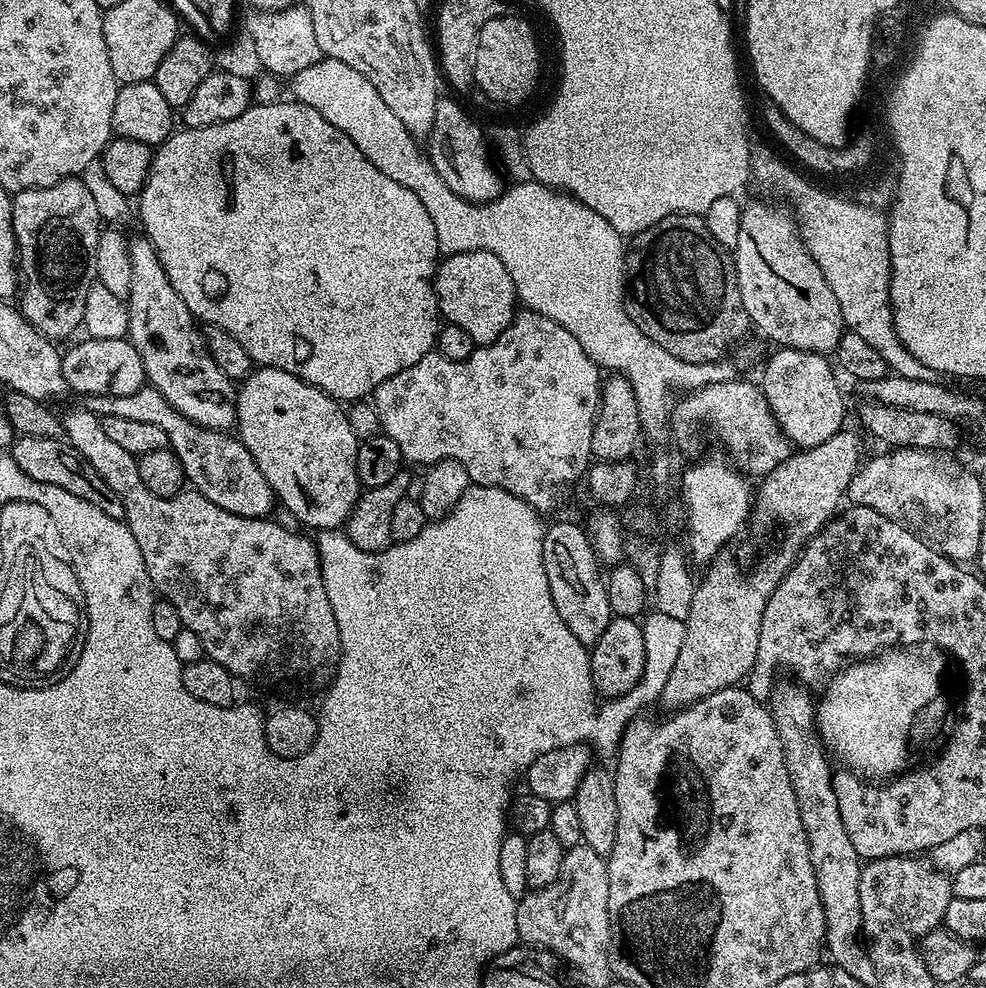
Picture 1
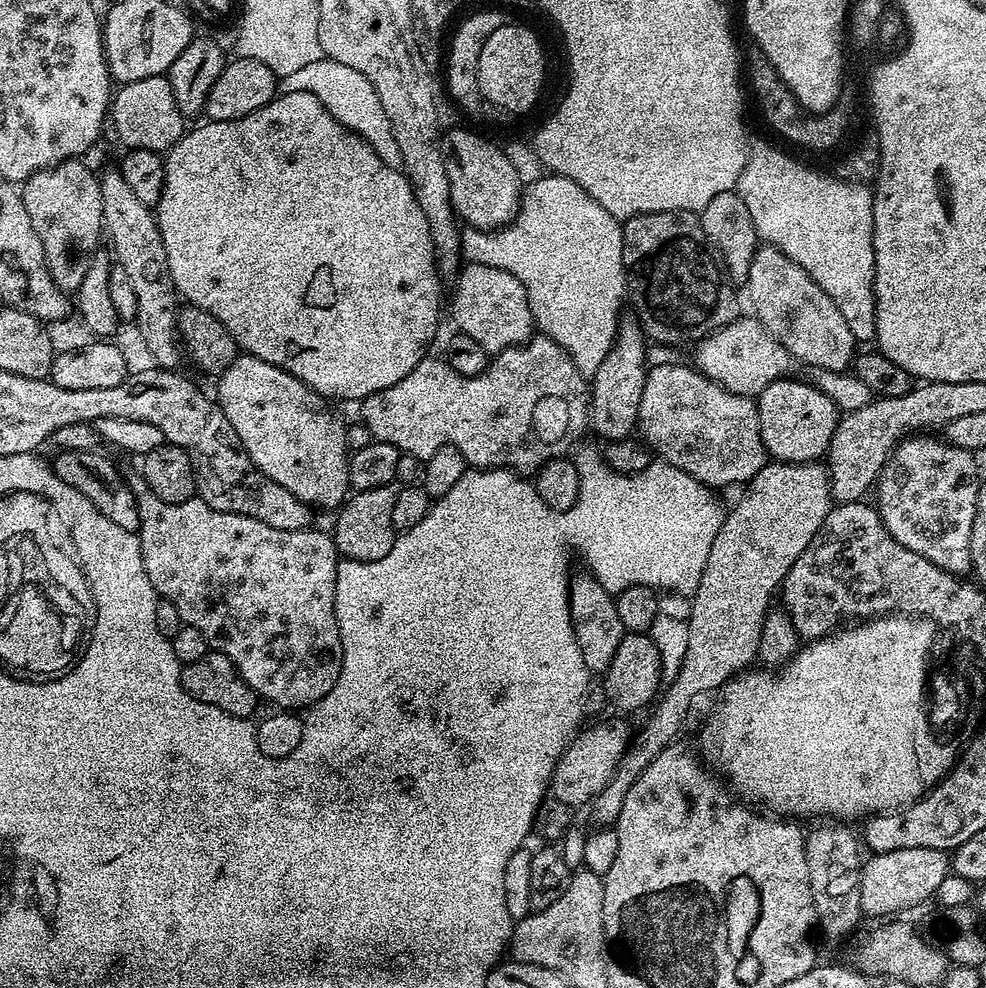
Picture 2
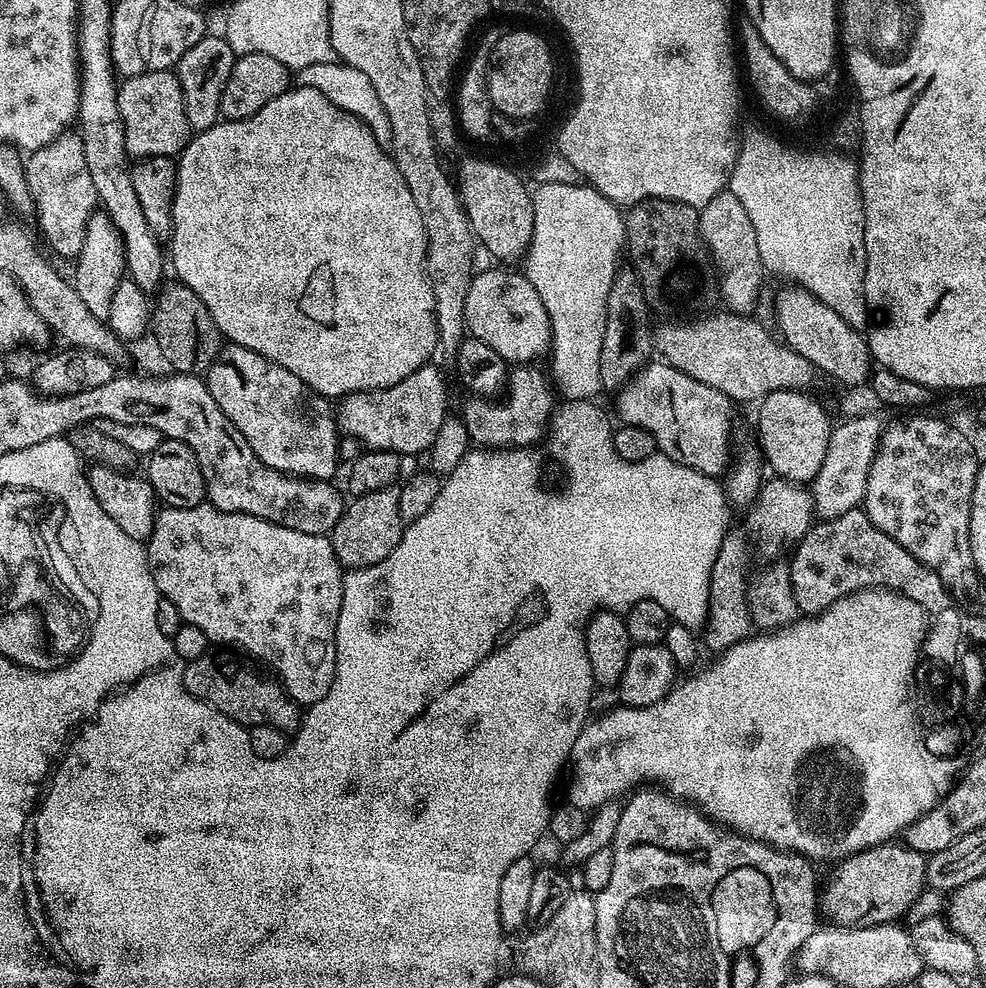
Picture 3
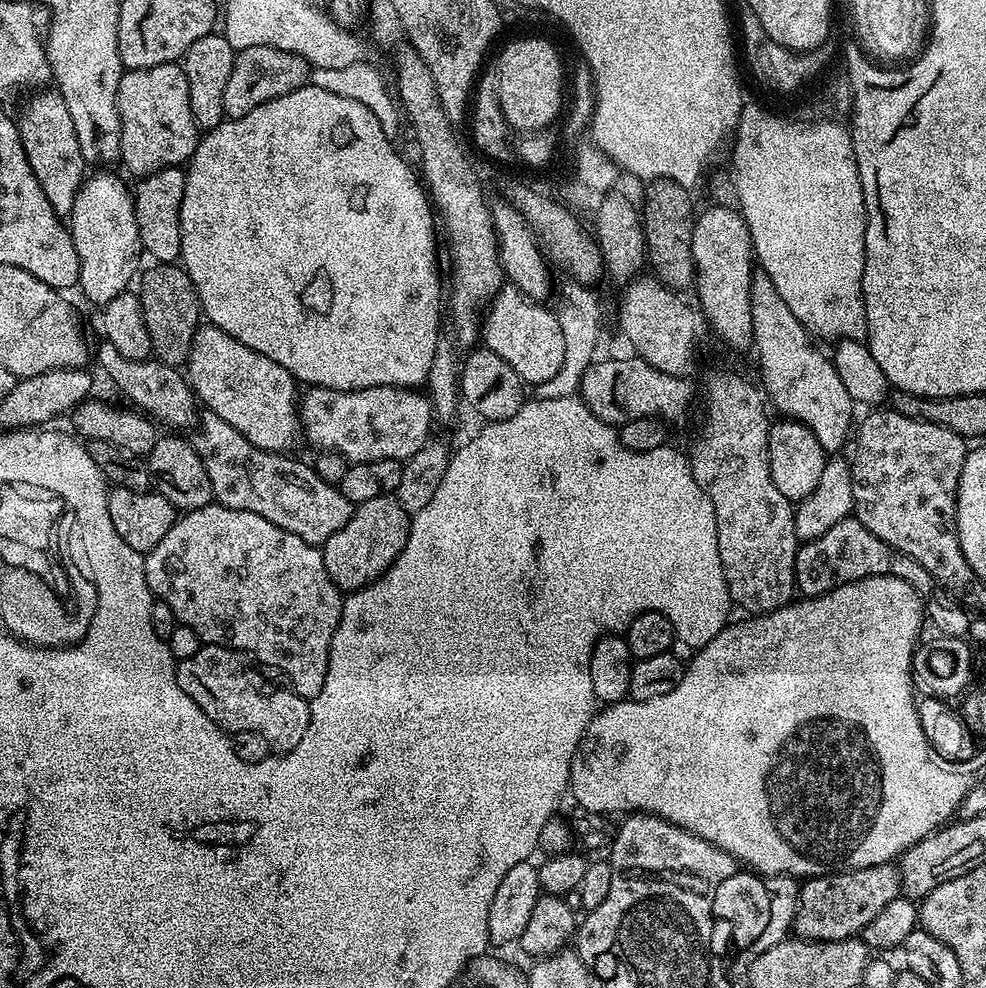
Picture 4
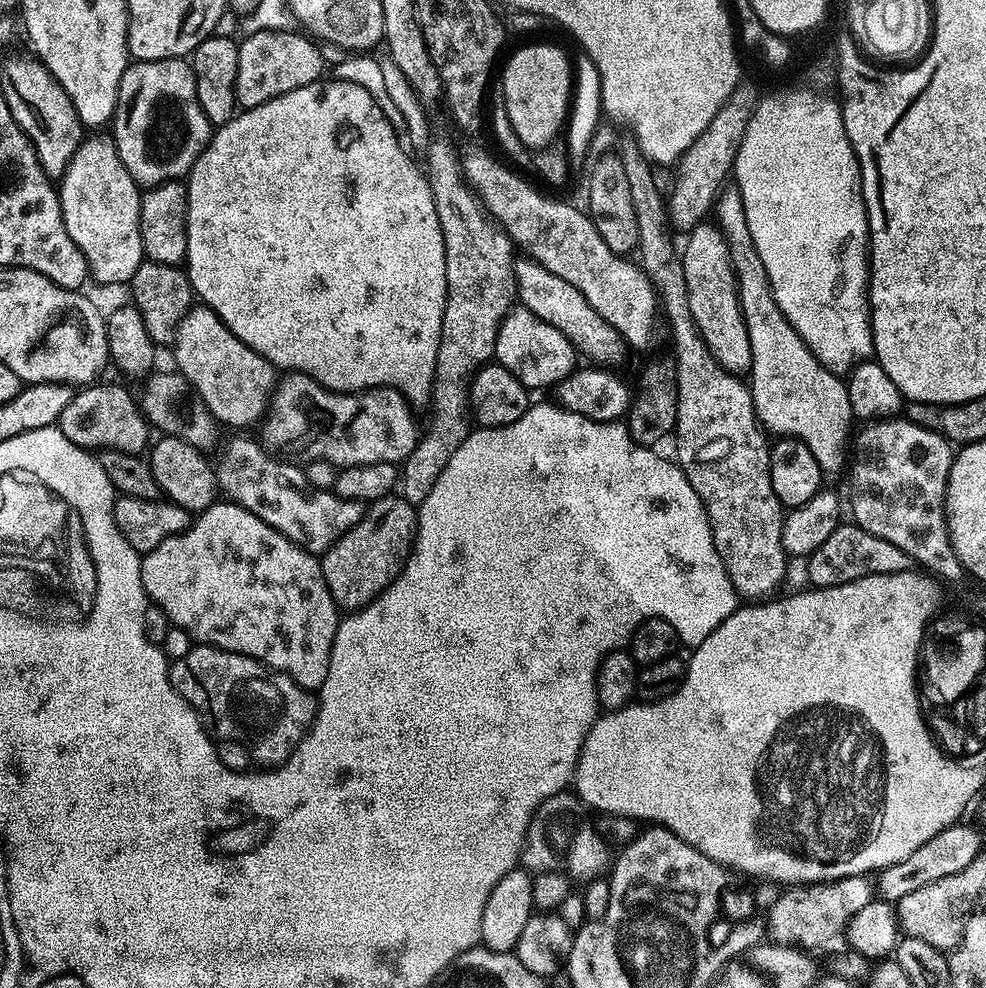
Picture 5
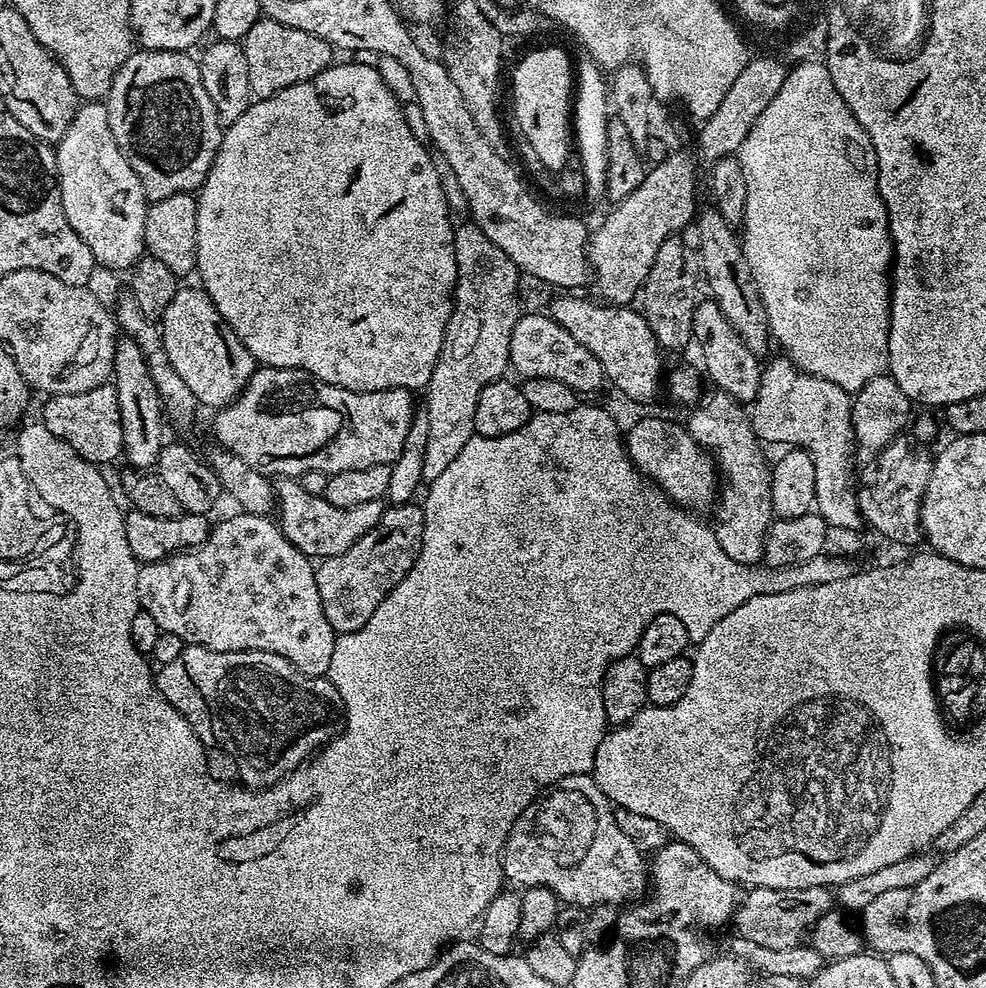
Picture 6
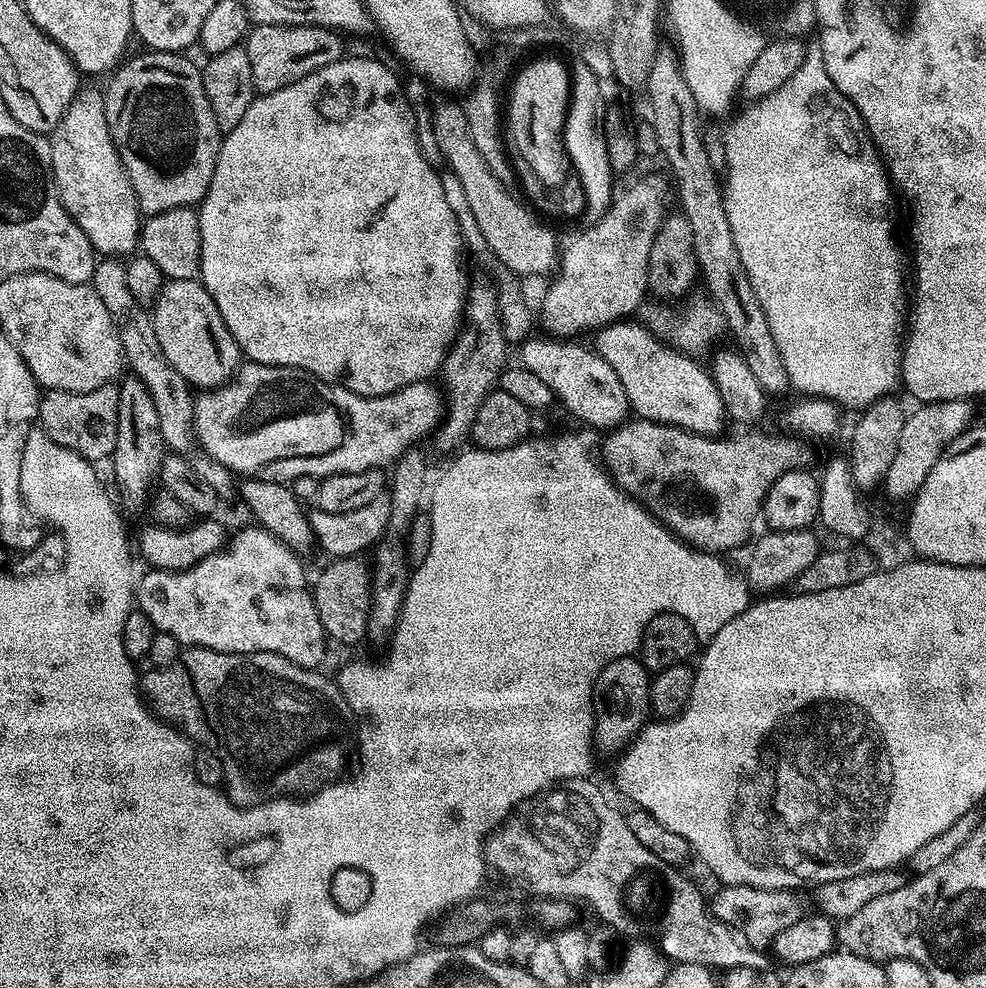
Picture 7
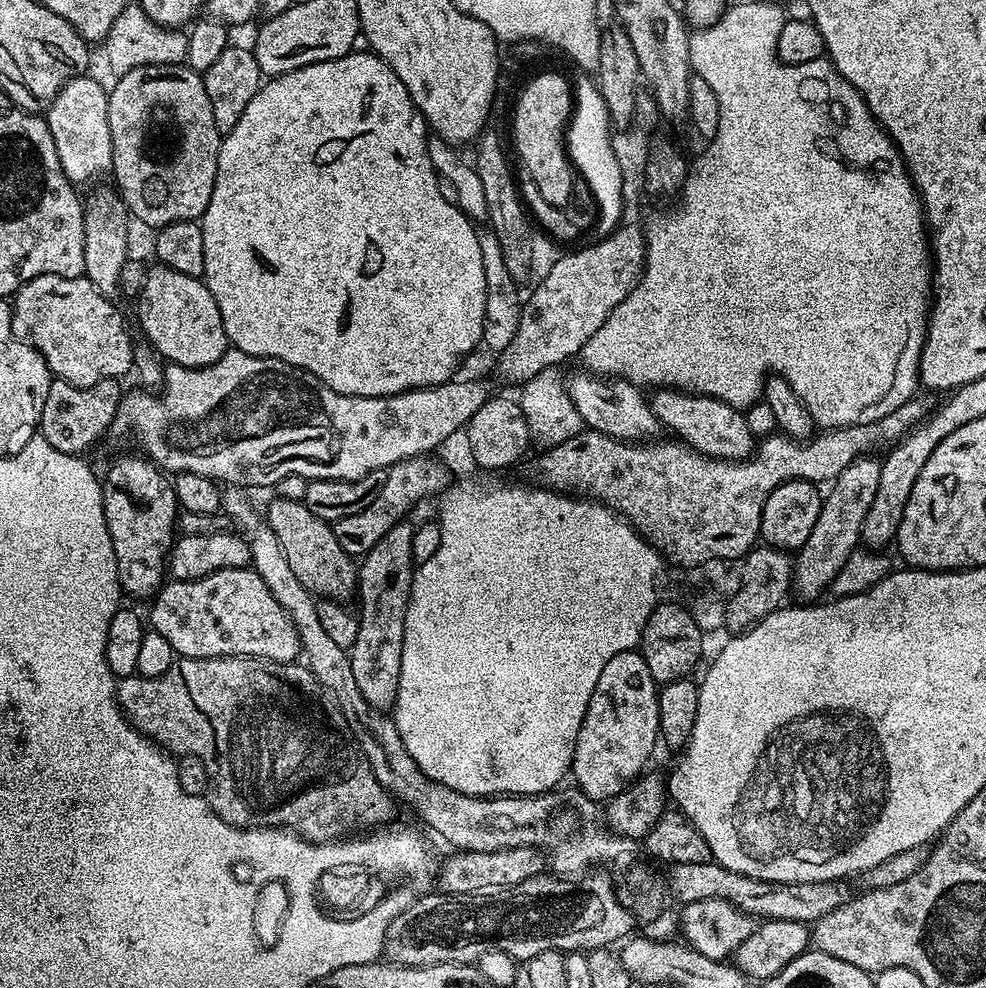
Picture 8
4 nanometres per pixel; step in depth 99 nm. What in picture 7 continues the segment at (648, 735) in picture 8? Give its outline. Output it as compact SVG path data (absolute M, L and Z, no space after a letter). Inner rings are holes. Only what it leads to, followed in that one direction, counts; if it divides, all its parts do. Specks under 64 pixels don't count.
M635 655L623 656L617 660L611 660L598 674L596 689L592 692L592 713L596 715L596 731L594 733L594 744L597 749L605 748L608 752L619 753L628 747L641 728L644 727L650 716L650 705L648 703L648 685L650 673L643 663Z

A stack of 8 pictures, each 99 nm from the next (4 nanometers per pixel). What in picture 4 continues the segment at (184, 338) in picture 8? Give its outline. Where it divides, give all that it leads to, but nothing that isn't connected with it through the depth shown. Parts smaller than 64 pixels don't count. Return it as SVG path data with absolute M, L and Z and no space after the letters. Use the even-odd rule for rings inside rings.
M205 323L196 329L186 361L186 379L207 411L226 418L254 446L284 454L301 439L298 382L278 362L270 362L220 328Z

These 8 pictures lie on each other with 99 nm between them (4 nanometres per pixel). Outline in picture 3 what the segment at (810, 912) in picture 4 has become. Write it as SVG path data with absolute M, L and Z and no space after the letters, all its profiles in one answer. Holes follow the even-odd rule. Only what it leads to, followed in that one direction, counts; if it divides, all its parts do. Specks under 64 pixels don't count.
M903 842L879 844L865 852L855 852L833 868L836 869L819 889L818 912L823 919L824 916L828 919L825 921L841 928L865 928L899 921L926 887L925 853L915 852Z

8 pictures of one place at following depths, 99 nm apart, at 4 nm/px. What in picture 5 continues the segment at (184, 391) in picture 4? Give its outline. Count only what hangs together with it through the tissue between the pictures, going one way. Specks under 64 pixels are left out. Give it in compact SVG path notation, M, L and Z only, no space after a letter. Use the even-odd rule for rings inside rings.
M157 371L147 377L148 385L145 386L144 393L139 393L138 396L140 411L144 413L144 419L153 429L161 428L159 431L163 435L182 438L198 451L212 454L216 447L217 449L221 447L222 425L214 418L214 414L210 414L210 410L204 405L200 395L192 389L188 379L180 375L179 371L171 371L160 373Z

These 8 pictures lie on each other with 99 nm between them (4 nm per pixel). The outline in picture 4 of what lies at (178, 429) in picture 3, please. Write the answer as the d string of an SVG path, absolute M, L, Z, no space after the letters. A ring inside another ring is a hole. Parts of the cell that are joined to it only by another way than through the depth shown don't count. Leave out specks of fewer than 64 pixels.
M204 410L199 413L198 423L191 433L190 443L196 449L206 466L206 474L210 474L210 486L217 504L224 504L234 510L246 510L250 514L258 514L266 518L266 522L274 522L282 530L290 530L290 534L298 534L302 542L310 542L322 546L330 538L330 534L338 534L346 522L350 522L354 505L340 492L334 484L322 482L318 478L315 467L303 464L300 460L291 460L291 455L278 452L267 452L254 446L234 426L226 422L226 418L218 418L218 414Z

